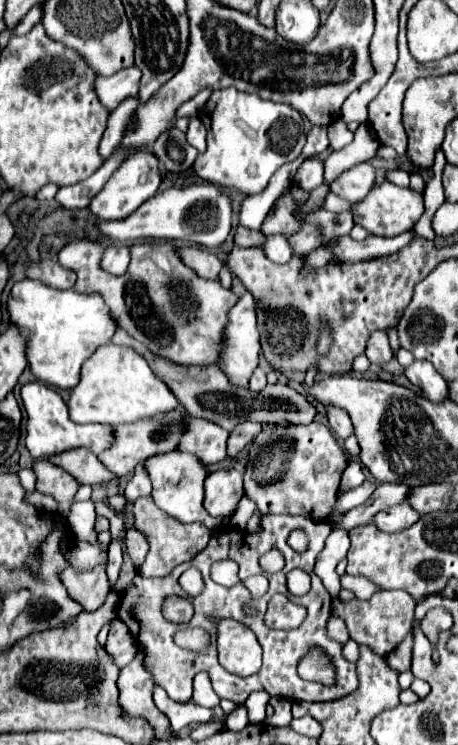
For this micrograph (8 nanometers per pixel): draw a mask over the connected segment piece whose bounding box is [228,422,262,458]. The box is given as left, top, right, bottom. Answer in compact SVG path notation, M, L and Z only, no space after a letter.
M242 422L242 424L238 424L230 432L230 438L228 438L228 456L234 458L244 446L248 446L256 438L260 428L262 426L258 422Z

